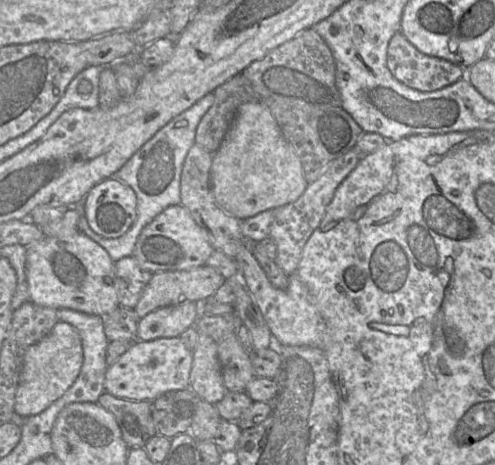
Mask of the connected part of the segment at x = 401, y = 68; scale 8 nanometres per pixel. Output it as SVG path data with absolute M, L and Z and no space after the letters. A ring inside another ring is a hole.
M399 31L391 38L387 49L387 67L393 77L402 84L421 91L432 92L449 86L467 74L467 69L447 60L428 56L420 52Z

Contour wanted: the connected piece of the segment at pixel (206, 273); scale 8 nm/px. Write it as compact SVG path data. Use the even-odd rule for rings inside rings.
M202 265L188 270L155 272L145 287L134 311L139 318L142 318L161 307L179 305L184 302L205 301L214 295L224 283L224 280L225 278L220 272L209 265Z

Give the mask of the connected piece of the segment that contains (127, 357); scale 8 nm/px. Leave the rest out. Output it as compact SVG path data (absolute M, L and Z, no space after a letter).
M179 337L157 338L150 341L136 339L114 364L108 366L105 373L105 391L126 400L153 401L166 392L189 388L192 362L193 351L189 350Z

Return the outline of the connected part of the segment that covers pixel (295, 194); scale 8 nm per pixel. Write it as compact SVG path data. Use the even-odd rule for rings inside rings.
M246 102L237 110L219 149L213 154L211 190L216 202L239 220L246 220L263 211L276 209L296 201L307 188L299 157L283 136L268 106L262 102Z

